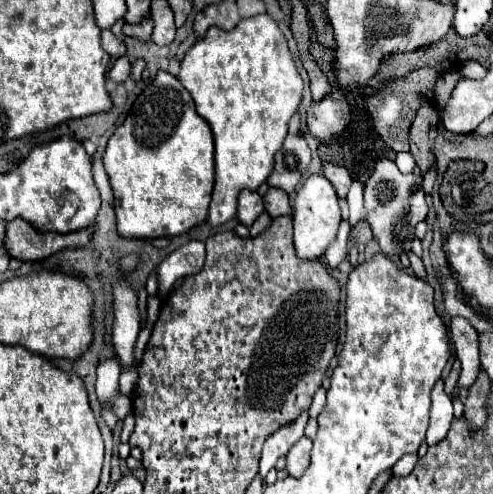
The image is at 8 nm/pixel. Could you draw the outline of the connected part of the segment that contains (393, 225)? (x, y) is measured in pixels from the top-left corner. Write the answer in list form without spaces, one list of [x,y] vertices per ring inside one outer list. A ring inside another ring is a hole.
[[[381,159],[375,165],[375,171],[365,185],[365,209],[367,223],[371,225],[373,235],[385,255],[409,253],[411,241],[415,239],[415,225],[427,217],[427,201],[421,183],[421,175],[403,175],[389,159]]]

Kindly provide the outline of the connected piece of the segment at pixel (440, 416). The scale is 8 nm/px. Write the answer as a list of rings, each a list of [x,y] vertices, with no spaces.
[[[439,379],[431,391],[431,423],[427,429],[427,445],[435,445],[439,443],[453,421],[453,407],[451,407],[451,399],[445,395],[443,391],[443,381]]]

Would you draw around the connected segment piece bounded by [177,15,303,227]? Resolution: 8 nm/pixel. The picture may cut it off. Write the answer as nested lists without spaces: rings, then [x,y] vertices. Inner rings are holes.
[[[255,15],[241,19],[231,31],[211,27],[203,39],[199,39],[183,57],[181,71],[177,75],[181,85],[191,93],[197,113],[209,123],[215,139],[215,189],[209,205],[209,225],[221,225],[235,217],[237,195],[243,189],[255,191],[263,181],[267,181],[273,171],[273,157],[281,149],[287,135],[287,121],[297,111],[303,81],[291,59],[287,39],[269,15]]]

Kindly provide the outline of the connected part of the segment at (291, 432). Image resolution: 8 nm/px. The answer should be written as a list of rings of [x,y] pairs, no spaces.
[[[301,413],[297,417],[295,423],[291,425],[285,425],[281,427],[277,433],[273,433],[265,445],[263,445],[263,451],[261,451],[261,459],[259,459],[259,477],[265,477],[271,469],[275,469],[275,463],[281,455],[287,455],[289,447],[303,437],[303,429],[309,421],[309,413]]]

